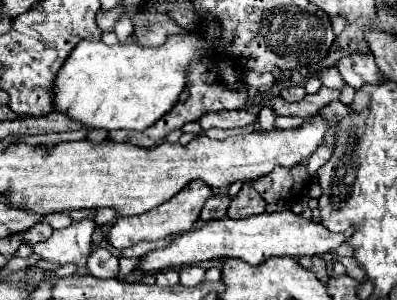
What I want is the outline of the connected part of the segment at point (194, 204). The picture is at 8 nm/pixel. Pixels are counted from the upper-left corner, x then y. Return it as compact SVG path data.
M191 181L191 185L181 189L175 197L171 197L167 203L159 205L157 209L151 209L151 211L135 215L135 217L119 217L115 221L115 225L109 227L107 239L115 249L125 249L139 241L159 241L159 239L165 239L167 235L189 231L191 225L199 219L199 213L203 209L205 201L211 197L213 197L213 191L209 185L205 185L203 181Z

